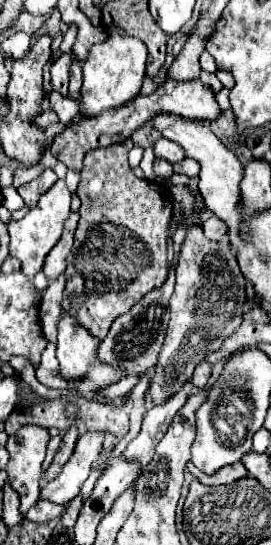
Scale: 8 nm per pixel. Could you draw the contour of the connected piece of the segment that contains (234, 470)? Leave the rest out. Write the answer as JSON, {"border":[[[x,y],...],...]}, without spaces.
{"border":[[[191,462],[187,464],[189,472],[201,482],[201,484],[207,484],[207,486],[219,486],[219,484],[231,484],[243,476],[247,476],[247,468],[241,464],[241,462],[235,462],[235,464],[229,464],[229,466],[223,466],[221,470],[217,470],[215,474],[203,474],[199,472]]]}

